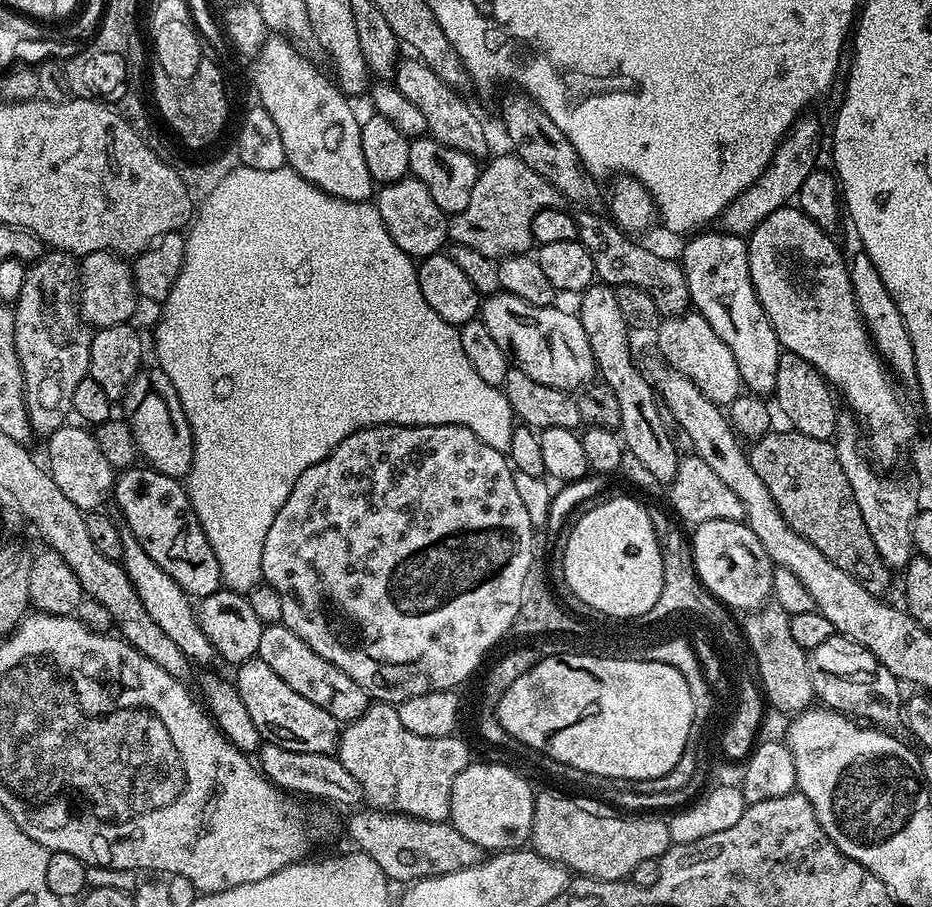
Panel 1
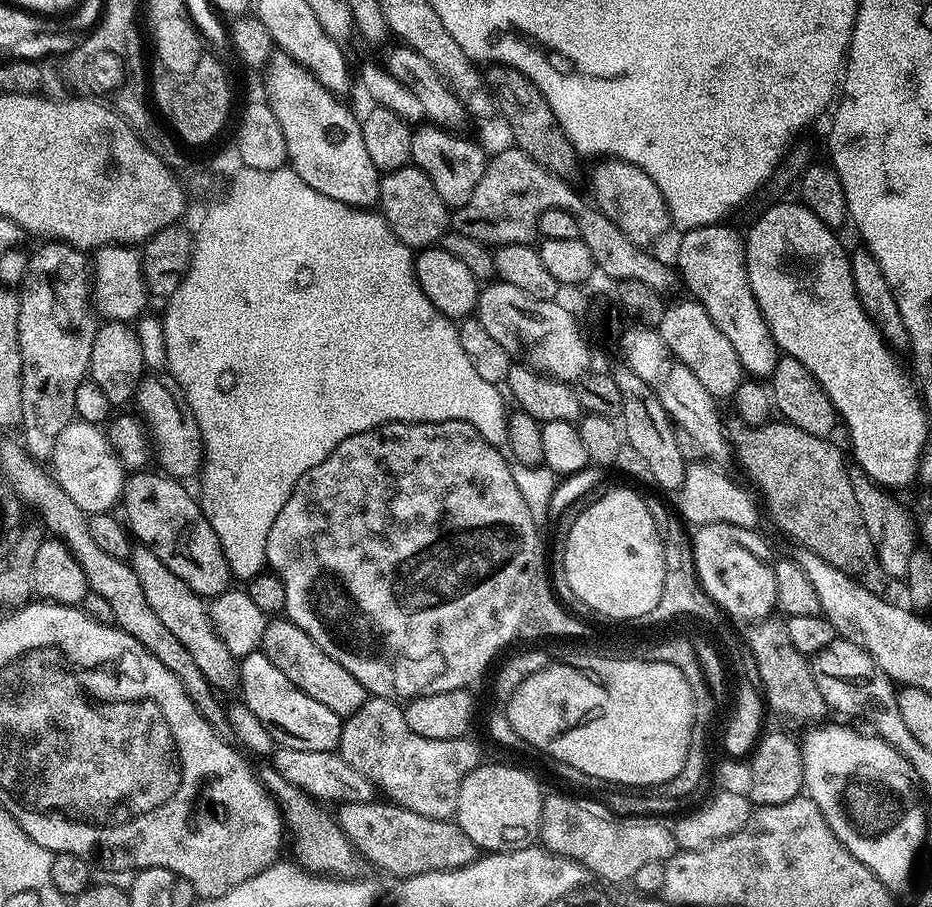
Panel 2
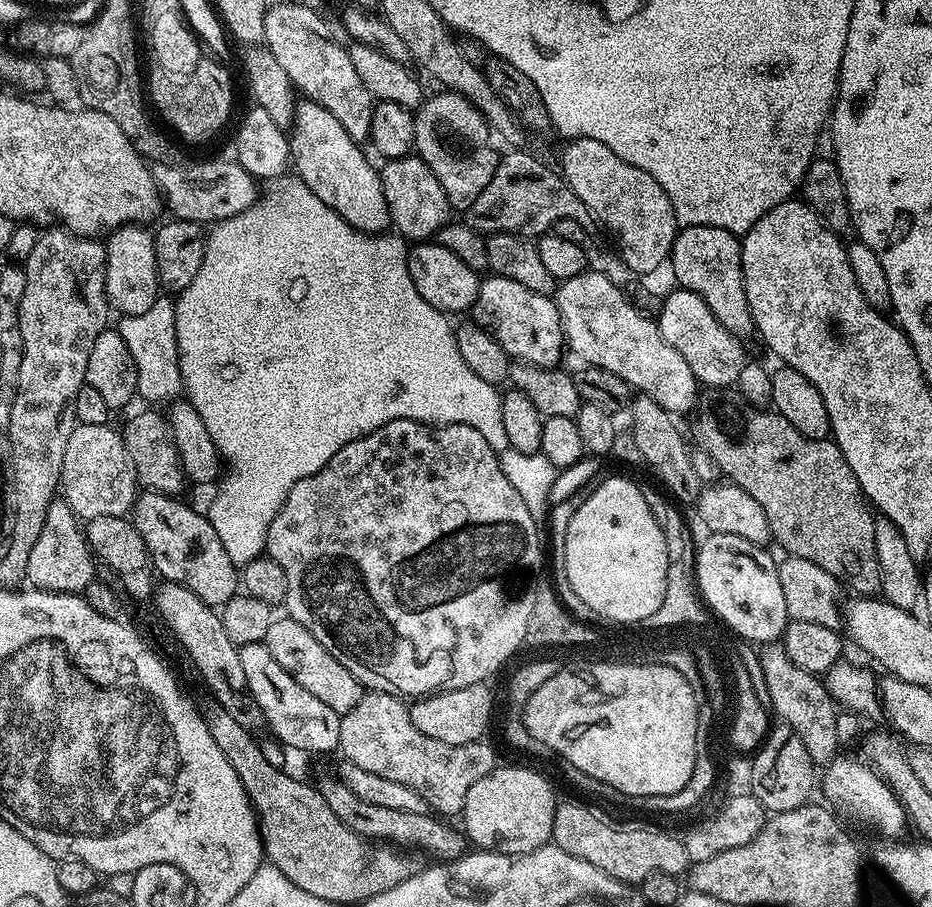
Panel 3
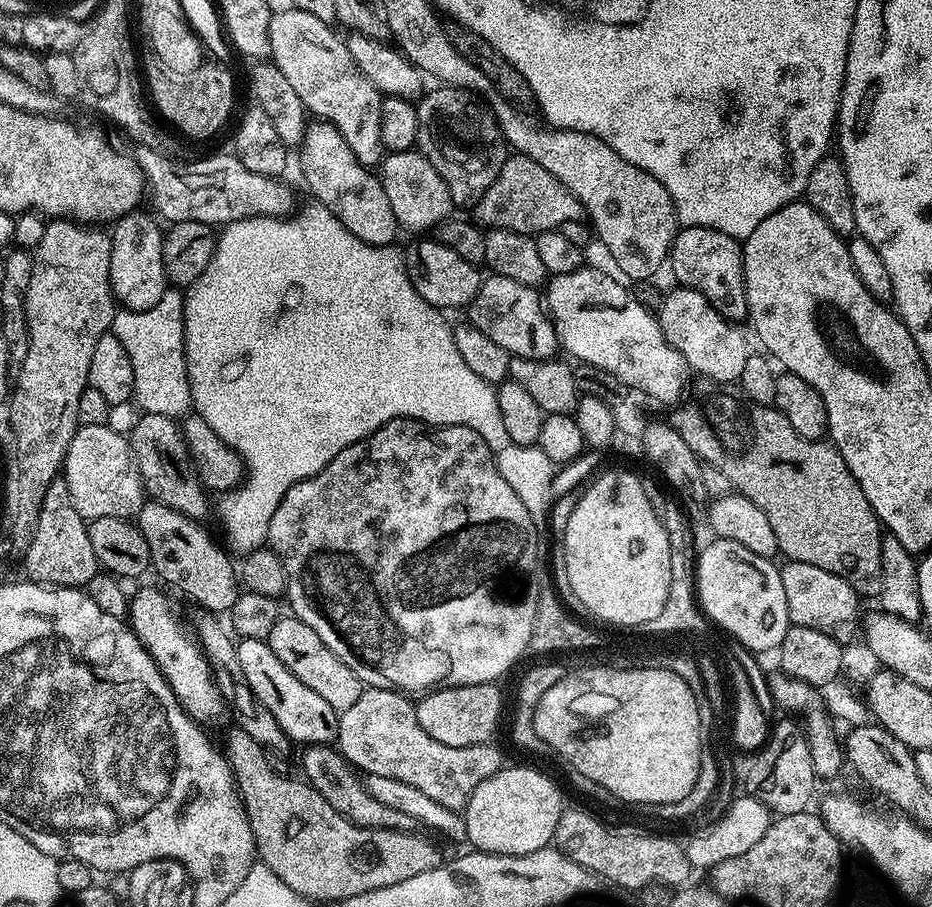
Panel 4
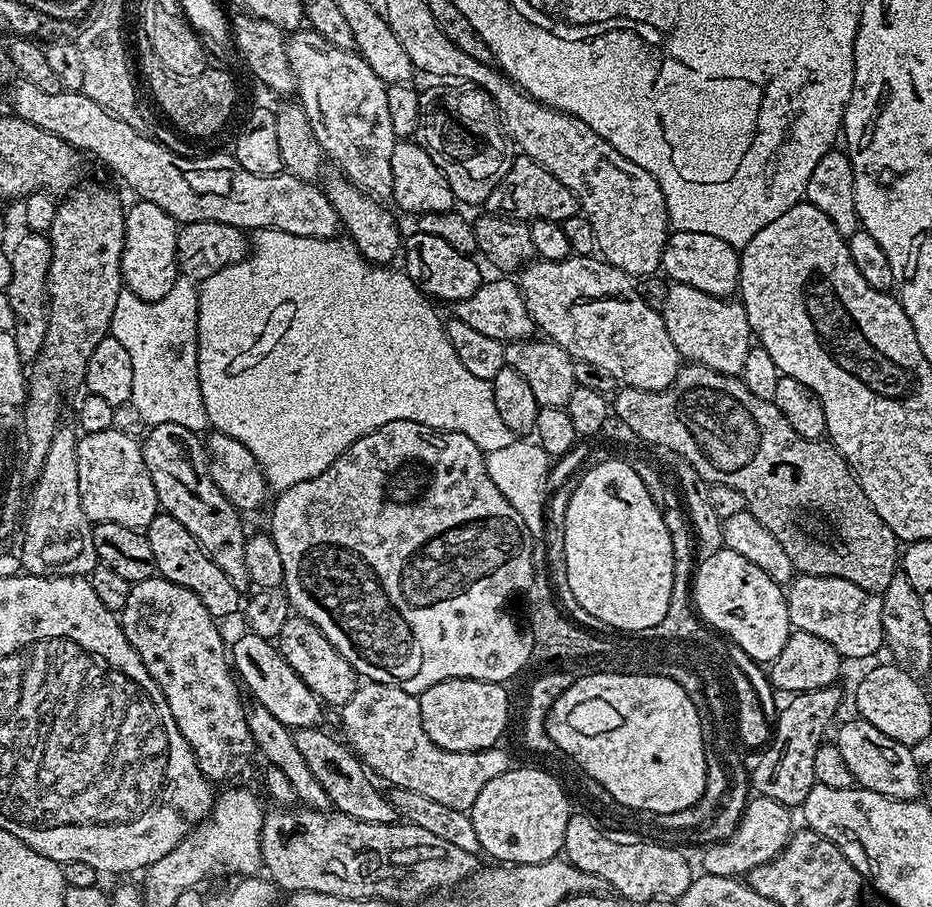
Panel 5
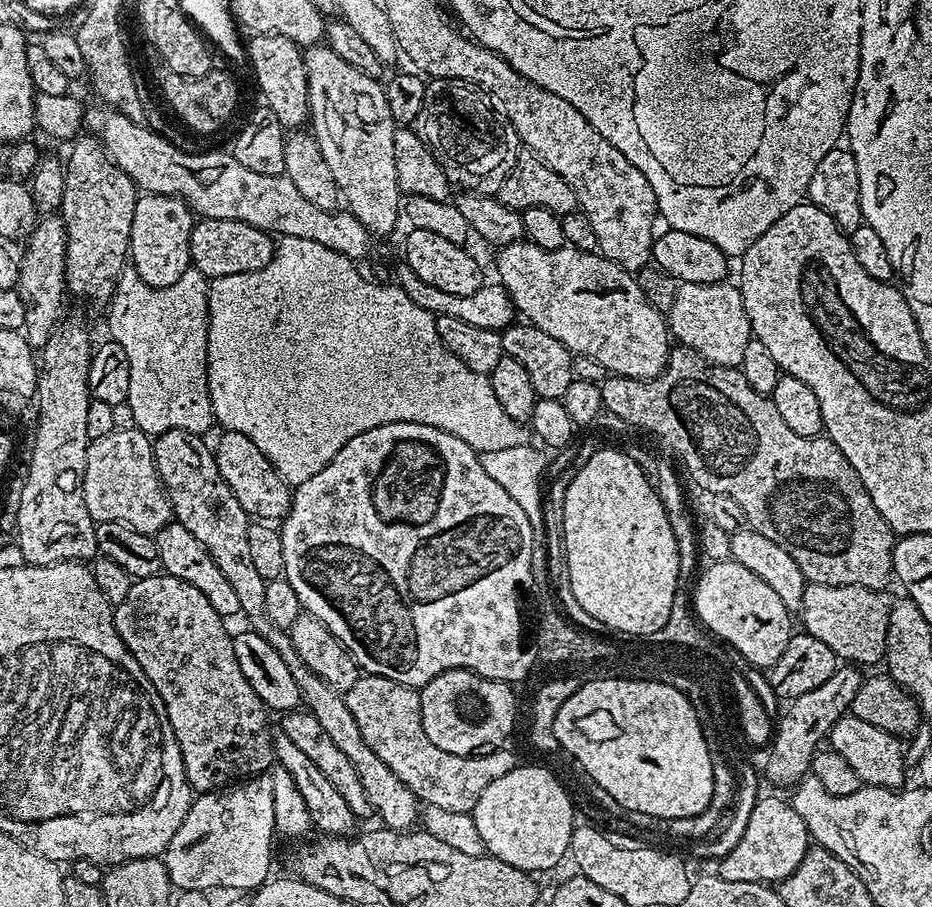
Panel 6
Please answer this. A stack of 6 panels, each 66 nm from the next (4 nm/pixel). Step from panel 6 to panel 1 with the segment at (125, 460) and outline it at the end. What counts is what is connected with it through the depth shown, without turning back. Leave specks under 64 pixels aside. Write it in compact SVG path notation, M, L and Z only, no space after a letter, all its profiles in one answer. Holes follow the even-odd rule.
M71 426L59 428L47 437L46 468L58 490L62 490L62 494L66 494L66 498L70 498L74 506L78 506L81 510L96 510L103 505L100 503L107 496L109 499L113 491L114 469L106 454L102 454L95 435L87 427L76 427L80 428L71 428Z

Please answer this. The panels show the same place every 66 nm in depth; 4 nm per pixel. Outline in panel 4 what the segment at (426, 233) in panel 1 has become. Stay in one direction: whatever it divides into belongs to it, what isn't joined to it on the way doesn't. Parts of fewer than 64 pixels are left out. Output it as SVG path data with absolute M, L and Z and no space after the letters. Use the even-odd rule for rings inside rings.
M418 150L410 152L388 152L378 165L378 179L382 190L386 190L386 198L390 202L390 210L394 210L394 218L401 229L409 228L412 234L424 234L435 229L437 224L453 215L454 205L450 198L450 190L446 182L442 182L442 174L434 170L434 166Z

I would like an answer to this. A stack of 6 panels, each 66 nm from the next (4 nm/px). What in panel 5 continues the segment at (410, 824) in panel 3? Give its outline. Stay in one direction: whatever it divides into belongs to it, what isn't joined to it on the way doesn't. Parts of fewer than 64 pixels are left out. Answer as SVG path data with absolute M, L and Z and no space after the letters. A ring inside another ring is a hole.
M323 727L298 728L292 733L294 746L302 754L302 759L310 765L310 771L314 778L318 778L322 788L332 802L332 808L341 812L343 816L353 816L356 820L370 822L371 824L397 823L398 813L391 799L384 796L367 780L364 763L359 756L348 747L343 739L331 736L323 732Z

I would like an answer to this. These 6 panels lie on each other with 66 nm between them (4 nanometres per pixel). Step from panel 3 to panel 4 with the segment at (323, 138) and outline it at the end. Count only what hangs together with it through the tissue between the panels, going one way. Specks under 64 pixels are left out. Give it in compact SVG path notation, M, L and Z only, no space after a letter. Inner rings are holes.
M322 122L309 123L308 133L298 155L304 180L309 190L316 195L315 203L319 207L329 208L334 218L338 218L338 222L342 222L342 226L346 226L354 238L362 238L362 242L373 244L375 248L397 243L398 225L394 210L390 210L386 190L382 190L379 179L354 158L336 128Z

